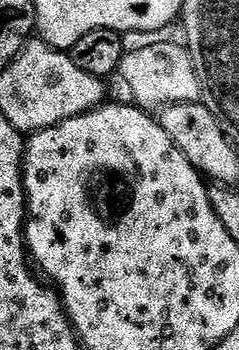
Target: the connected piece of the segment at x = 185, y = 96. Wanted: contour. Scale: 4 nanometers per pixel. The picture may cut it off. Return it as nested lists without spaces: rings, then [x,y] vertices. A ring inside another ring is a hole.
[[[169,28],[122,34],[124,51],[120,78],[130,88],[133,104],[147,111],[168,105],[188,105],[202,101],[202,84],[190,50],[185,44],[166,41]],[[158,105],[158,106],[157,106]]]

